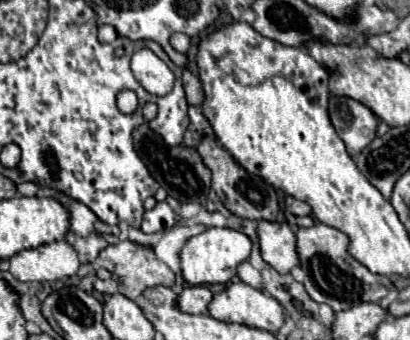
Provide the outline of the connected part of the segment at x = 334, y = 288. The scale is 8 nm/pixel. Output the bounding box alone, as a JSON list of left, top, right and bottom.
[296,222,394,312]

